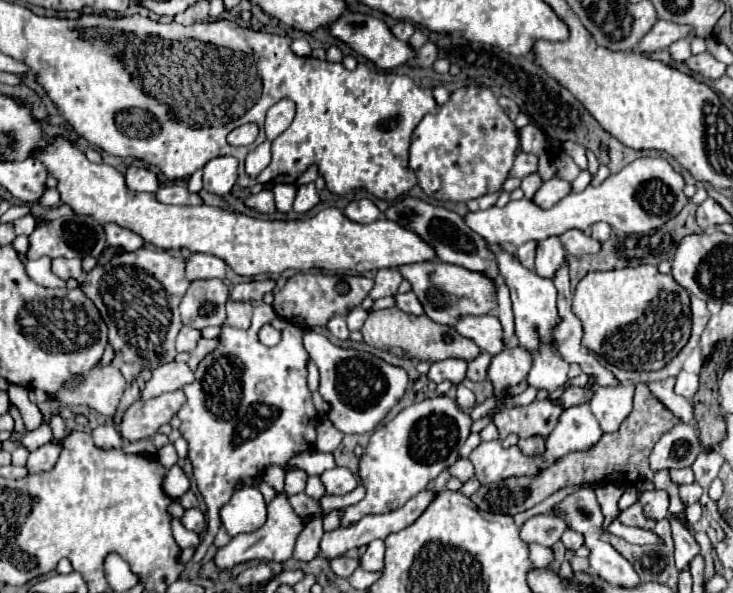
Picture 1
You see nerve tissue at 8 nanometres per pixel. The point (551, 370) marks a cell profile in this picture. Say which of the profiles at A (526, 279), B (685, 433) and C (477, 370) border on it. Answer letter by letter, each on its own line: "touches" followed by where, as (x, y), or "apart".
A: touches (543, 344)
B: apart
C: apart

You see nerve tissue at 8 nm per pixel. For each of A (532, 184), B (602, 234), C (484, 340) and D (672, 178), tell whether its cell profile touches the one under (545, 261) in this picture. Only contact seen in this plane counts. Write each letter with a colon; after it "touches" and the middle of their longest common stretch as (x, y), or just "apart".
A: apart
B: apart
C: apart
D: touches (548, 237)

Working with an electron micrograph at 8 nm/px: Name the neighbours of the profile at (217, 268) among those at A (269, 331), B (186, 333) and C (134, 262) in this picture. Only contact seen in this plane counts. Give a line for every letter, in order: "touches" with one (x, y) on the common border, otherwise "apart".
A: apart
B: apart
C: touches (185, 272)

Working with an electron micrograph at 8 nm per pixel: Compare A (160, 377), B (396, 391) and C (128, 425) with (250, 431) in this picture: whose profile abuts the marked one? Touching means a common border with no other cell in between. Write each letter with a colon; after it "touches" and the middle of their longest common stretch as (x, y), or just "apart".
A: touches (190, 382)
B: touches (304, 347)
C: touches (185, 400)

